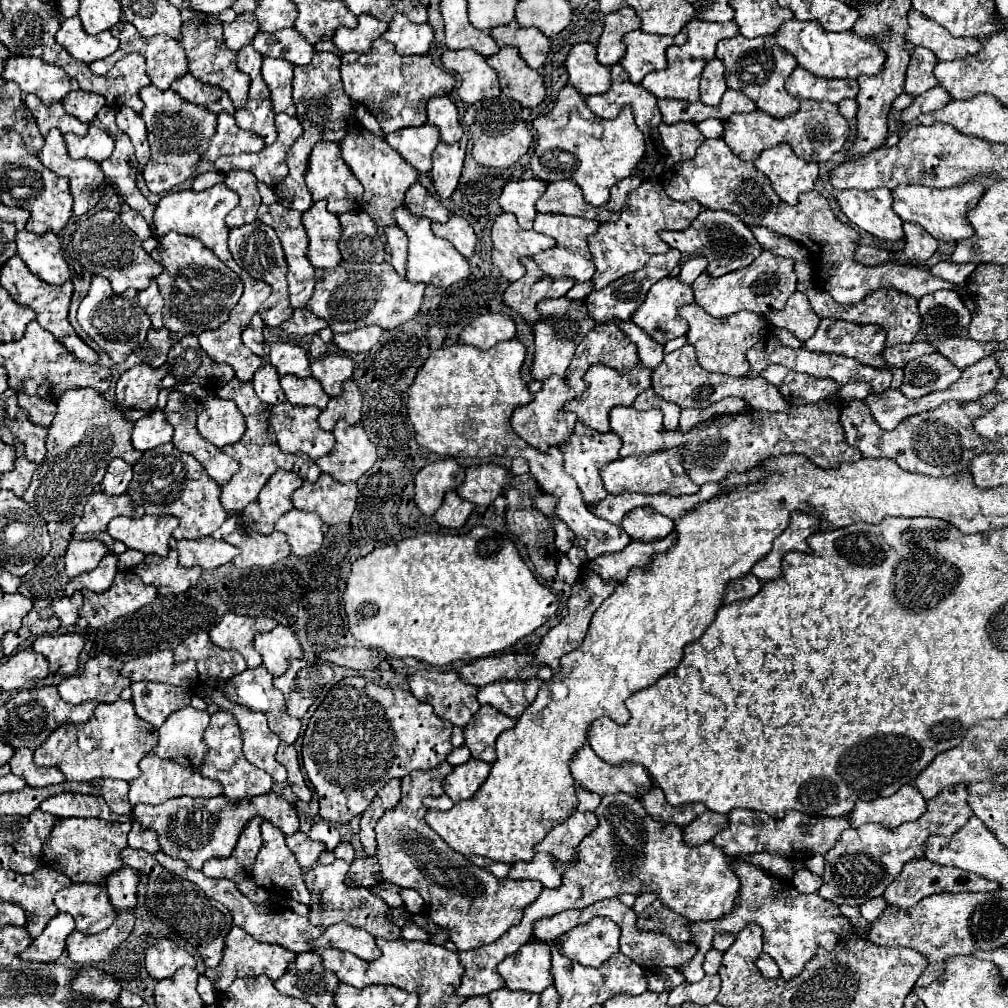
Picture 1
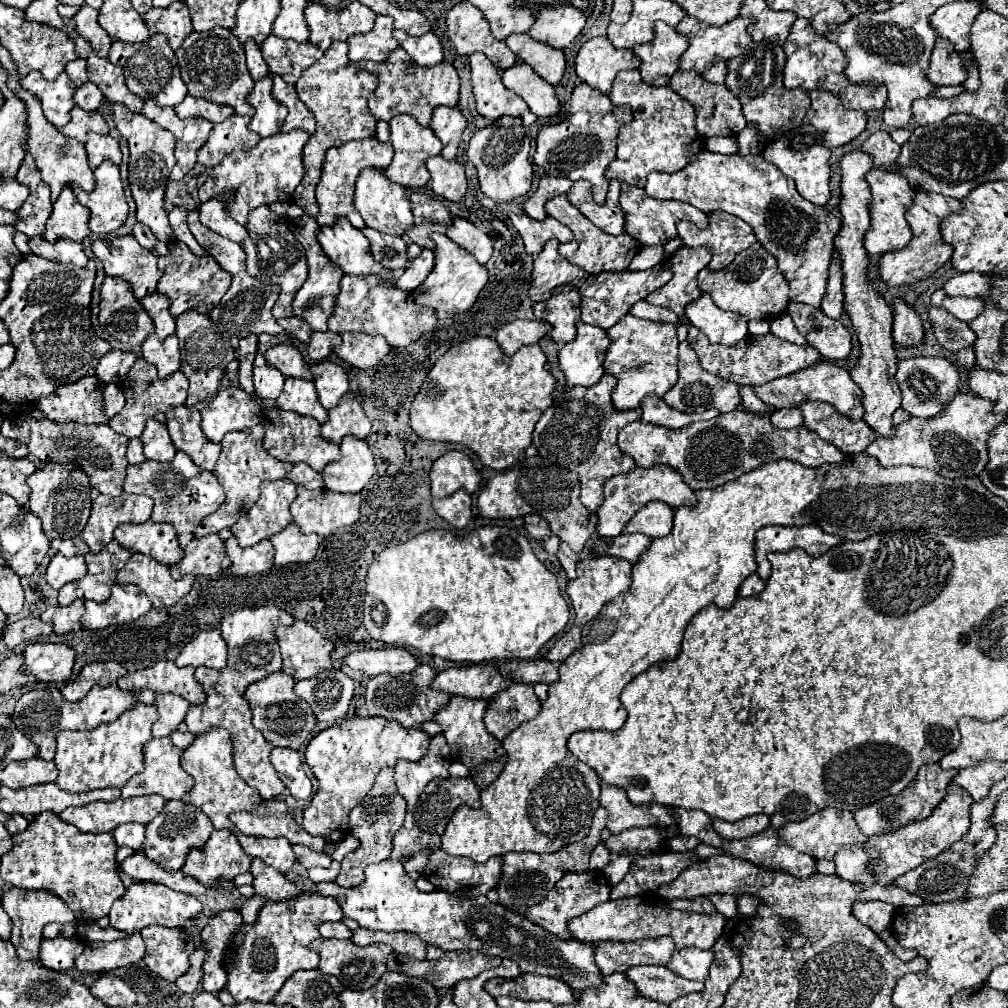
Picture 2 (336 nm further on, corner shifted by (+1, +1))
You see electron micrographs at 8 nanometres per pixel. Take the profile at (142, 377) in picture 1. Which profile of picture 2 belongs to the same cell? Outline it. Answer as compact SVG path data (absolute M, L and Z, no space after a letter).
M144 358L136 360L136 364L132 366L132 370L128 372L124 384L122 384L122 392L126 396L126 406L114 416L110 418L110 426L118 432L124 434L128 438L140 436L144 430L144 422L148 418L156 418L160 422L166 422L166 410L170 406L180 406L186 402L186 390L188 390L188 378L182 372L174 372L168 378L160 380L156 374L156 368L152 364L148 364Z

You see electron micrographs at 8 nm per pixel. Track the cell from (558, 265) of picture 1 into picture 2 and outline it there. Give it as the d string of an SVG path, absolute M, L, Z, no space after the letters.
M556 196L552 200L546 202L546 214L556 218L558 222L566 224L572 232L574 232L574 240L568 244L560 244L558 252L562 258L566 258L568 262L580 266L582 270L586 270L588 274L600 274L600 272L622 272L628 262L632 260L632 256L640 250L640 246L636 246L634 238L628 238L628 234L620 234L620 236L610 236L606 232L602 232L600 228L592 226L592 222L588 218L584 218L584 214L580 214L568 200L566 196Z

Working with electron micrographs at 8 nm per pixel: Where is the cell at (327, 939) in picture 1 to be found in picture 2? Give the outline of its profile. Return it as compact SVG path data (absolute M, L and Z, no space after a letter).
M316 938L310 948L320 956L320 972L322 974L332 974L336 976L344 988L350 990L366 990L372 988L378 978L386 972L386 958L390 956L392 948L384 944L370 944L370 946L356 946L352 940L326 940L326 938Z

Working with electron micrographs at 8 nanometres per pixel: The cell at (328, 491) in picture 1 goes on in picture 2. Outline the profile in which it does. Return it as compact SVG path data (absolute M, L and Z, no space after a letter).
M298 486L298 496L290 504L290 514L292 520L300 526L304 534L318 534L318 536L328 536L328 528L342 528L350 526L358 520L358 510L360 510L360 496L356 494L336 494L326 488L320 490L308 490L304 486Z

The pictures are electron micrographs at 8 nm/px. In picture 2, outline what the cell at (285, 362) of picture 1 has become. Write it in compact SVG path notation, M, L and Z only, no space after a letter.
M278 344L278 346L268 348L266 360L268 360L268 364L276 366L278 370L282 370L284 376L302 378L302 380L312 380L310 368L308 368L308 364L304 362L302 354L298 352L298 348L290 346L290 344Z

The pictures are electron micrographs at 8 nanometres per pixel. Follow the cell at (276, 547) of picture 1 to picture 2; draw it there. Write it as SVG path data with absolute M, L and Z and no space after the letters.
M232 536L226 542L228 558L232 560L232 574L260 574L272 568L274 562L274 546L270 540L262 540L250 548L238 546L238 540Z

